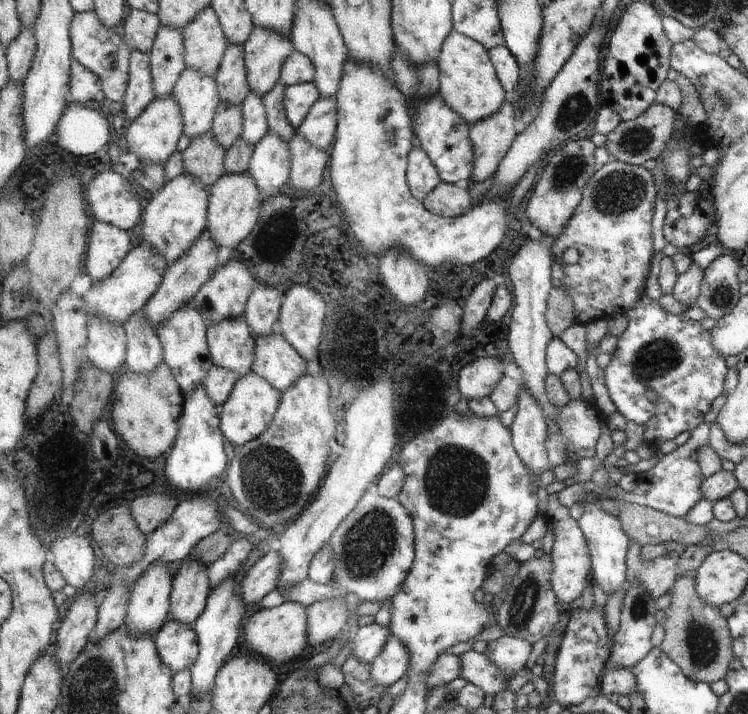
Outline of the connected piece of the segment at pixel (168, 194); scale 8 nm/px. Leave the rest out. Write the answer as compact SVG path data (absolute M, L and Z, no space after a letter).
M185 172L177 175L167 181L146 206L136 232L137 241L145 242L154 251L159 251L169 264L183 259L209 226L209 199L209 190L197 177Z

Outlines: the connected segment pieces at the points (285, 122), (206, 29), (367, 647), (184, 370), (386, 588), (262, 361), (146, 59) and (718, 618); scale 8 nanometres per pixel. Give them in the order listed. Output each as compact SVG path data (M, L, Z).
M277 83L273 90L264 96L264 103L270 130L282 136L289 143L297 129L291 124L285 110L286 88L287 86L283 83Z
M213 7L204 8L182 31L188 67L215 76L231 42Z
M373 621L363 625L354 636L351 655L361 662L372 665L392 635L390 626L383 626L379 622Z
M191 304L183 305L173 312L163 324L157 326L158 335L164 348L164 361L172 368L173 374L187 394L203 384L209 372L215 367L208 343L208 327L204 316Z
M374 490L365 494L357 508L340 524L332 536L331 544L336 554L335 574L341 581L345 592L353 592L364 601L391 600L400 592L416 562L416 529L412 516L405 505L397 499L389 499Z
M279 331L256 337L256 350L253 371L267 379L282 394L297 379L309 374L307 360Z
M132 51L128 91L122 102L126 118L131 123L137 120L156 97L150 55Z
M693 572L677 576L669 591L671 602L664 611L664 636L658 647L679 667L685 678L693 683L719 687L732 659L726 619L717 607L710 607L695 594Z

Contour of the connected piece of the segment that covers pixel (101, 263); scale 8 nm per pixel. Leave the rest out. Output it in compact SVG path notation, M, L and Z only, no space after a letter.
M94 222L86 252L86 273L92 284L100 285L121 266L129 252L131 233L112 224Z

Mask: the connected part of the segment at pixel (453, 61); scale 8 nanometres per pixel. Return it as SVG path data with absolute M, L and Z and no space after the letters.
M453 30L445 39L437 62L440 68L440 95L471 125L495 115L510 99L496 73L489 51L474 38Z

